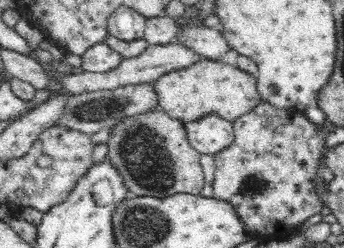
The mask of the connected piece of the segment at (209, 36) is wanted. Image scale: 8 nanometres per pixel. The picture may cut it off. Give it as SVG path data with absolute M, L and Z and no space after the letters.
M206 26L197 28L179 28L177 41L194 50L202 59L221 61L231 50L223 32Z

